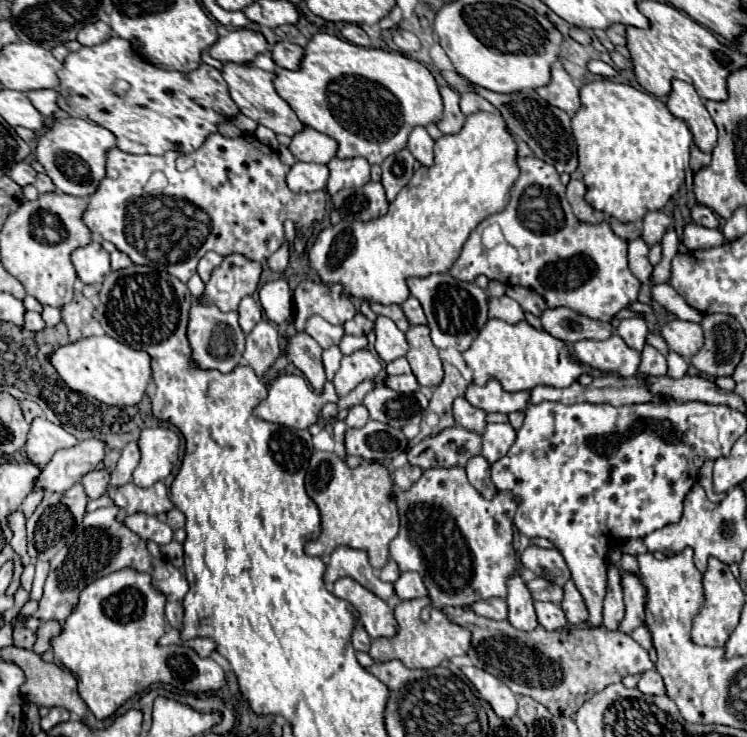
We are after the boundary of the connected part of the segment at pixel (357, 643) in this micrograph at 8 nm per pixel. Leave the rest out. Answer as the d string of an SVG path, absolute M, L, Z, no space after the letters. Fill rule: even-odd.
M358 623L356 629L354 629L354 633L352 633L352 645L354 645L354 649L356 649L356 651L364 651L364 653L368 653L370 643L372 643L372 639L370 639L368 633L364 631L364 627Z

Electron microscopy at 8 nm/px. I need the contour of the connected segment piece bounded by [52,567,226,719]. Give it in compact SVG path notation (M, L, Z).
M130 567L96 579L80 593L80 603L76 611L64 621L62 633L56 639L52 639L54 661L76 677L80 697L86 701L96 719L108 719L130 697L146 691L154 683L172 685L180 693L194 693L194 695L216 693L226 685L226 671L212 657L200 657L196 651L186 647L178 645L162 647L158 643L158 639L166 633L166 617L164 617L166 597L160 595L150 585L150 579L152 577L148 573L140 573Z

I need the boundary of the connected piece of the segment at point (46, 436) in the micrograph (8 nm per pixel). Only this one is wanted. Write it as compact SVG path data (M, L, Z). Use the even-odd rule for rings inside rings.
M36 417L28 433L26 455L34 465L44 467L58 449L74 447L76 443L78 439L68 431L64 431L60 425L54 425L44 417Z

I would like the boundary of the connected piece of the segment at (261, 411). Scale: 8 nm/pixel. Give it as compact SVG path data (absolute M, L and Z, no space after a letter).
M278 375L268 389L268 397L264 401L258 403L258 407L254 409L254 415L270 421L270 423L278 423L278 425L286 425L286 427L294 427L294 429L308 429L312 423L318 421L318 413L322 409L322 405L326 403L337 403L339 397L335 391L333 384L327 381L324 385L322 393L316 393L310 389L310 385L306 383L304 377L300 375Z

